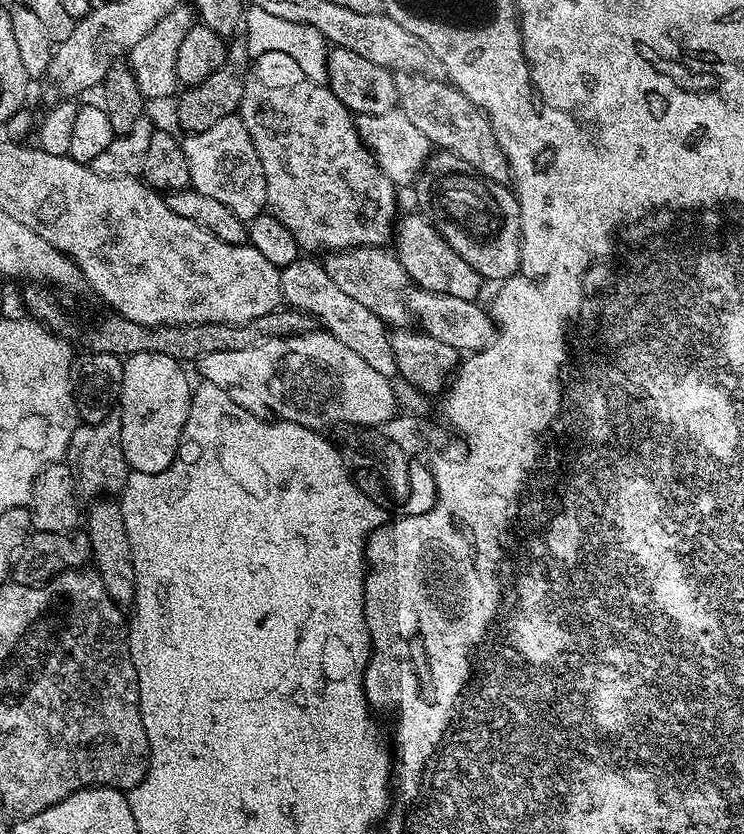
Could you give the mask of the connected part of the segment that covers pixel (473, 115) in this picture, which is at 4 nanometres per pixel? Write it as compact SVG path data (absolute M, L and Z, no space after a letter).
M397 72L394 79L399 111L404 112L406 118L410 118L410 122L422 130L422 134L426 134L433 146L457 156L464 163L461 165L467 166L473 173L488 180L507 181L509 161L494 138L488 115L474 106L466 94L459 92L455 84L442 78L411 72Z

